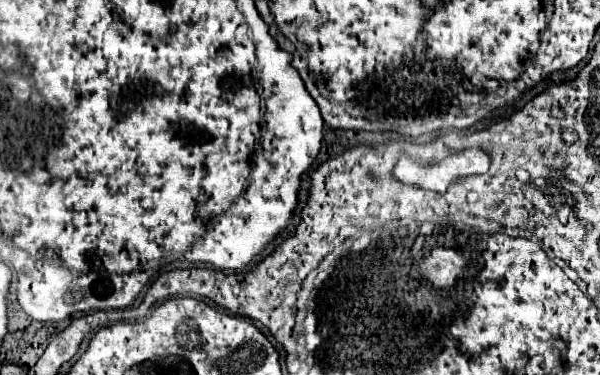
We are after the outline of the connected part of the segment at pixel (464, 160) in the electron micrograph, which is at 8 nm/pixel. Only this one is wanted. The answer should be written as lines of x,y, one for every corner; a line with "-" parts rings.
467,149
459,155
449,155
435,165
423,165
419,161
411,161
405,155
401,155
401,159
393,169
393,175
401,183
411,183
443,193
459,177
485,173
487,169
489,169
489,157
481,149

